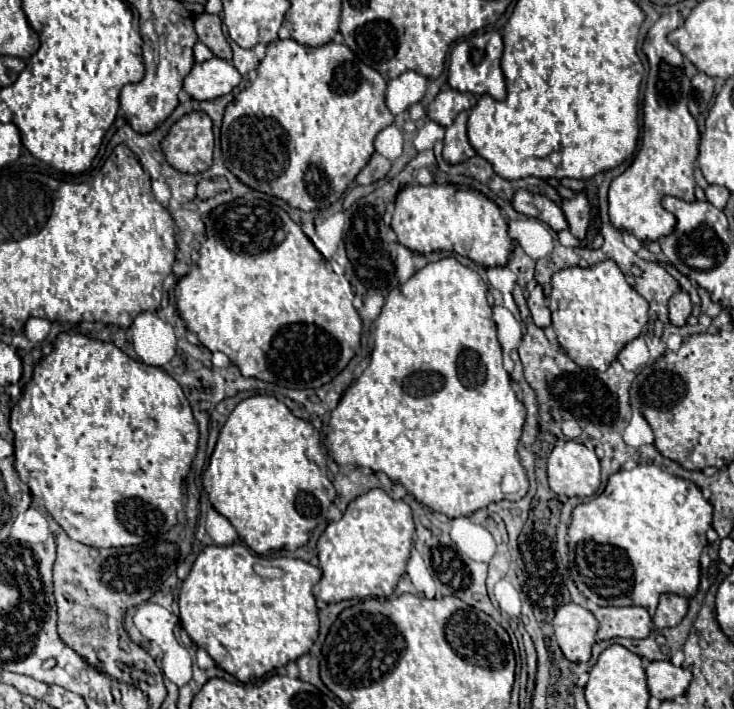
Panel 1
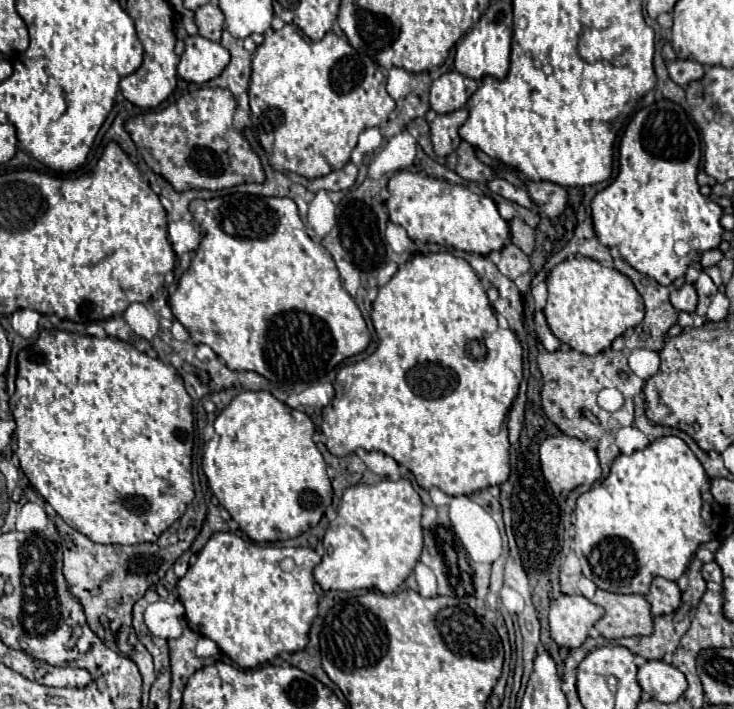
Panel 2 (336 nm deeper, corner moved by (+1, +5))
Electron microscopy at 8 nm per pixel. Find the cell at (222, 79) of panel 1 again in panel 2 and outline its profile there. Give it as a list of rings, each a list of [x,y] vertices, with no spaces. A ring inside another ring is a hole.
[[[200,35],[186,37],[184,43],[186,43],[186,47],[184,47],[184,53],[178,63],[178,75],[184,81],[202,85],[202,83],[218,77],[224,71],[224,67],[228,65],[230,53],[220,43],[208,41]]]

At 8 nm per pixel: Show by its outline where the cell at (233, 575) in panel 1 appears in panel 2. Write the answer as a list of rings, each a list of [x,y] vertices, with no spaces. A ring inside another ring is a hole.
[[[214,533],[196,563],[178,581],[178,599],[186,607],[186,619],[192,631],[210,637],[242,669],[254,669],[282,651],[294,653],[308,645],[308,631],[318,613],[318,593],[314,591],[312,577],[318,563],[320,555],[310,547],[262,547],[234,533]]]

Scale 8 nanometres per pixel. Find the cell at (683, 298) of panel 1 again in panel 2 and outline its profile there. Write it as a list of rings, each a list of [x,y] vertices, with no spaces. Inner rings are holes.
[[[684,283],[680,289],[674,289],[674,291],[670,293],[670,301],[672,301],[672,305],[674,305],[678,311],[694,313],[694,311],[696,311],[696,303],[698,303],[694,285]]]

